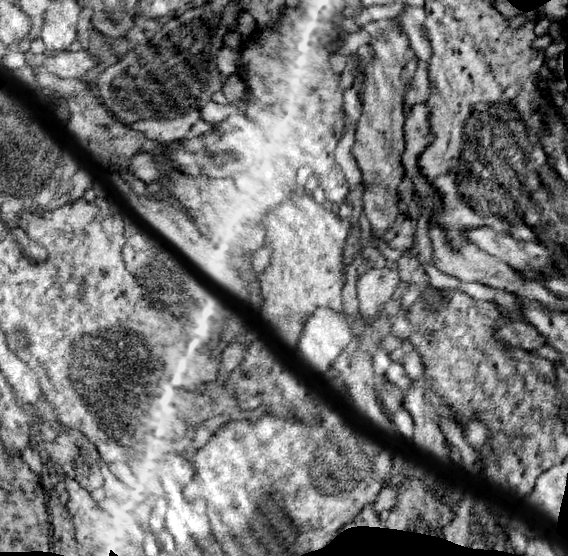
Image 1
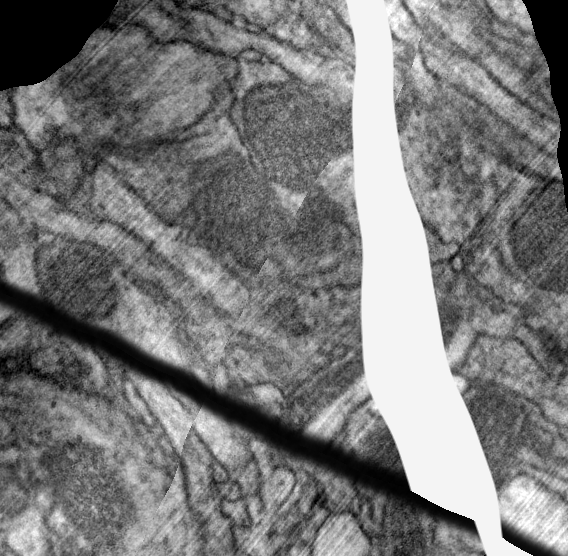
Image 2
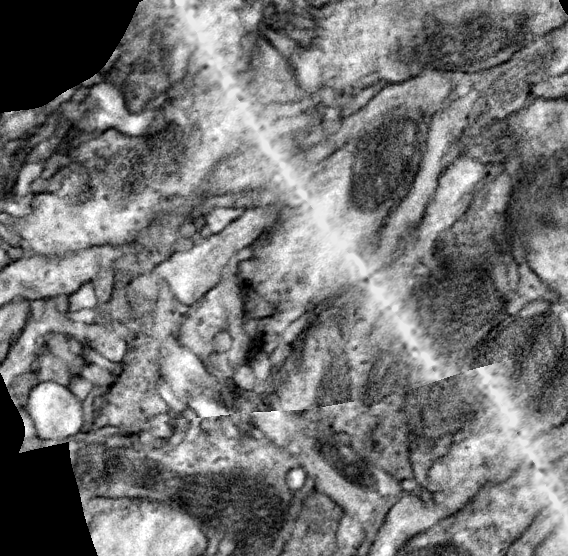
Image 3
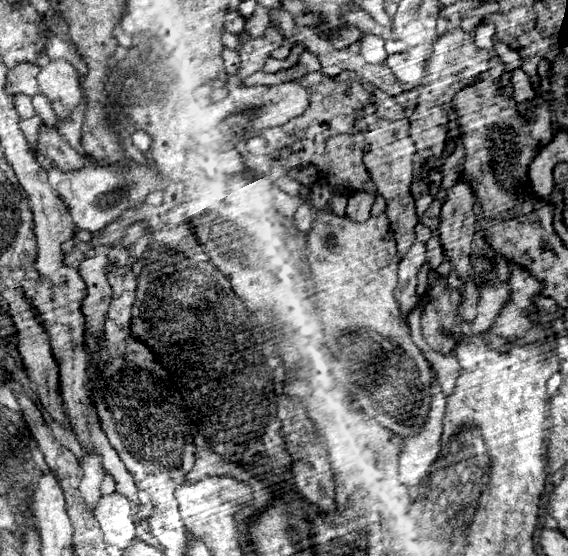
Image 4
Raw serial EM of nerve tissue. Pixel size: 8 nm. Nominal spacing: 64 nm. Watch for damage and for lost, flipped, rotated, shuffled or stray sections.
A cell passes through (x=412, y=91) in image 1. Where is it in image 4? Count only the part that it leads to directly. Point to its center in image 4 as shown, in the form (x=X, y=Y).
(x=372, y=47)

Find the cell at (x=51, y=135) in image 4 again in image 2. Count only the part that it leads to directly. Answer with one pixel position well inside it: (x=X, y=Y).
(x=485, y=321)

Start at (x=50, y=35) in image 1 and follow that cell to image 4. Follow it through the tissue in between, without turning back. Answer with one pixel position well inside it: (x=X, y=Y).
(x=60, y=83)

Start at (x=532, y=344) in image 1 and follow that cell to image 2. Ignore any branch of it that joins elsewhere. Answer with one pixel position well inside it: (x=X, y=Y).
(x=10, y=340)

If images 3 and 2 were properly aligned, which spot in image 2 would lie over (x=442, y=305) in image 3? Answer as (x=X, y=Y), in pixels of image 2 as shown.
(x=221, y=215)

